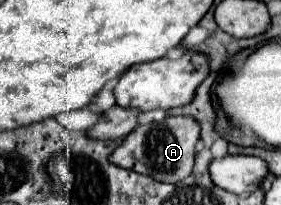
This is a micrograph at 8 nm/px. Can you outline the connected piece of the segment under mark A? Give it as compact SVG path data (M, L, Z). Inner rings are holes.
M170 116L164 122L150 122L136 126L124 140L122 144L110 154L110 162L134 170L138 174L150 176L158 182L170 182L176 184L190 176L192 166L194 166L194 146L200 138L200 126L194 118L190 116Z

